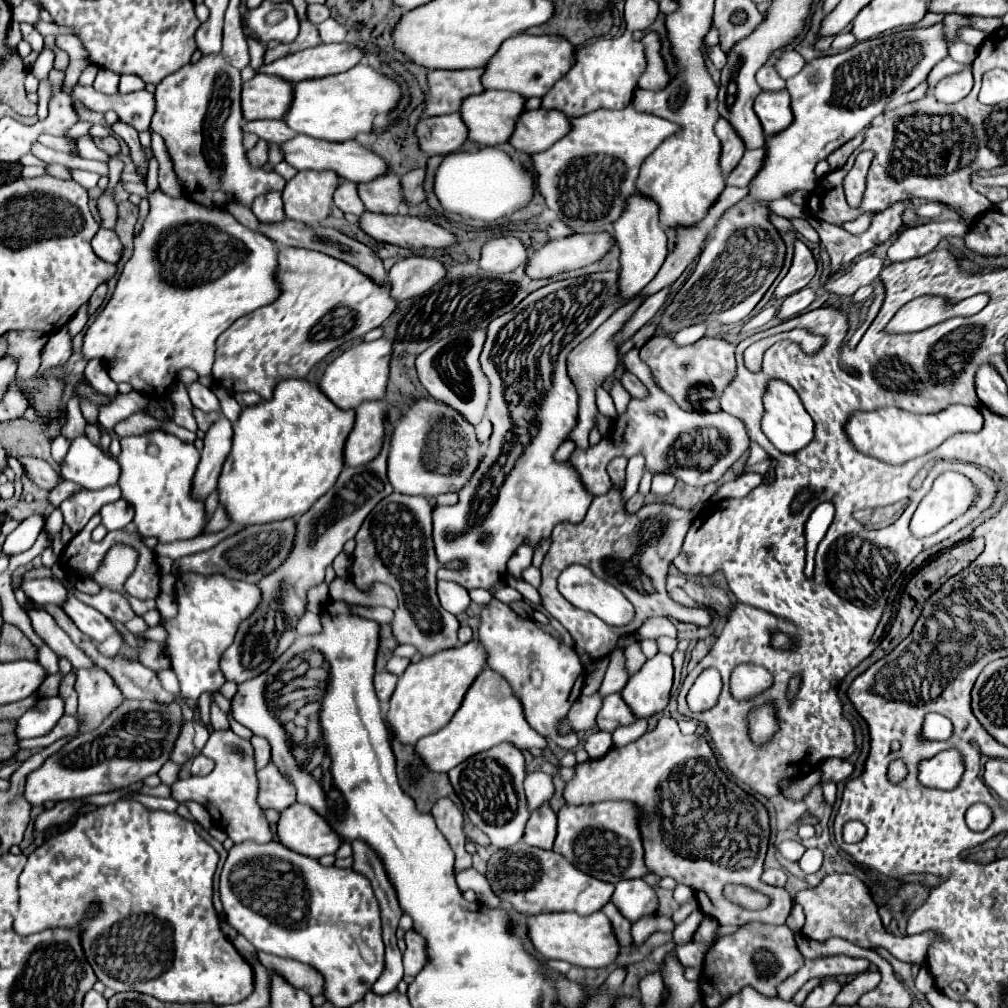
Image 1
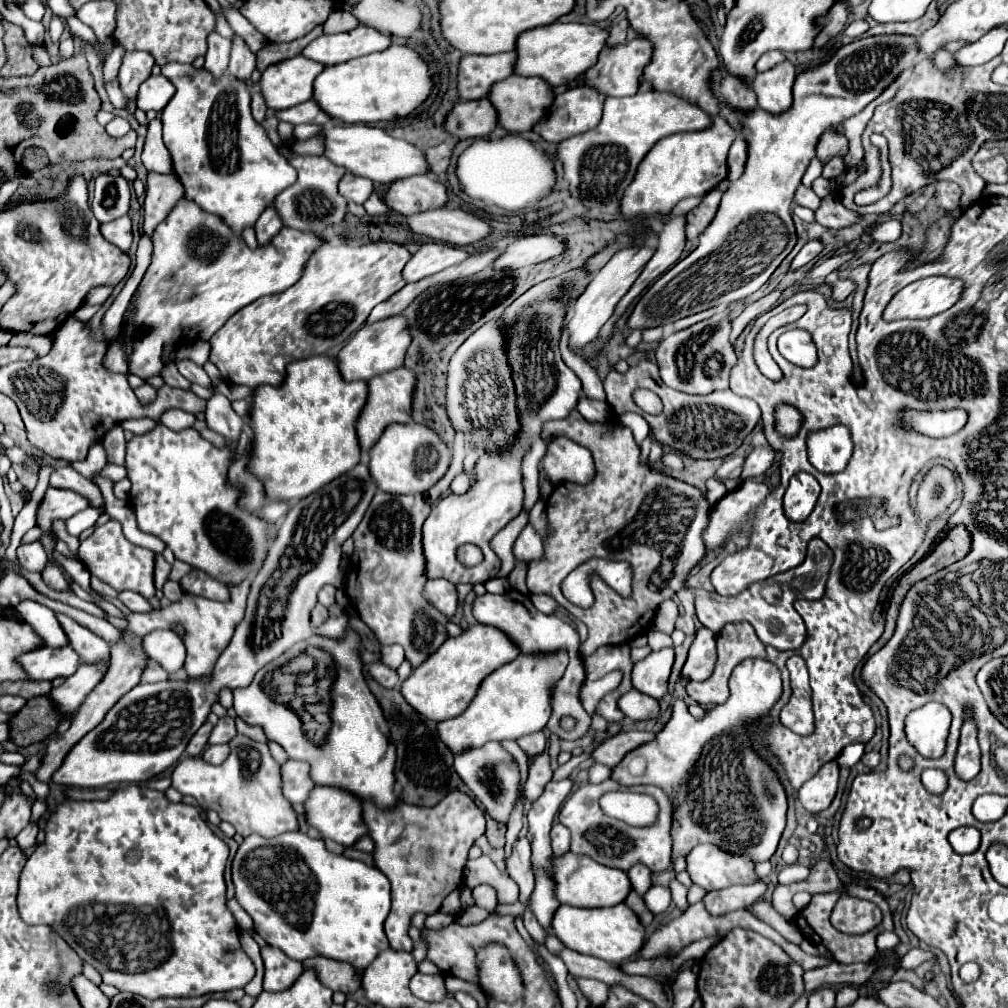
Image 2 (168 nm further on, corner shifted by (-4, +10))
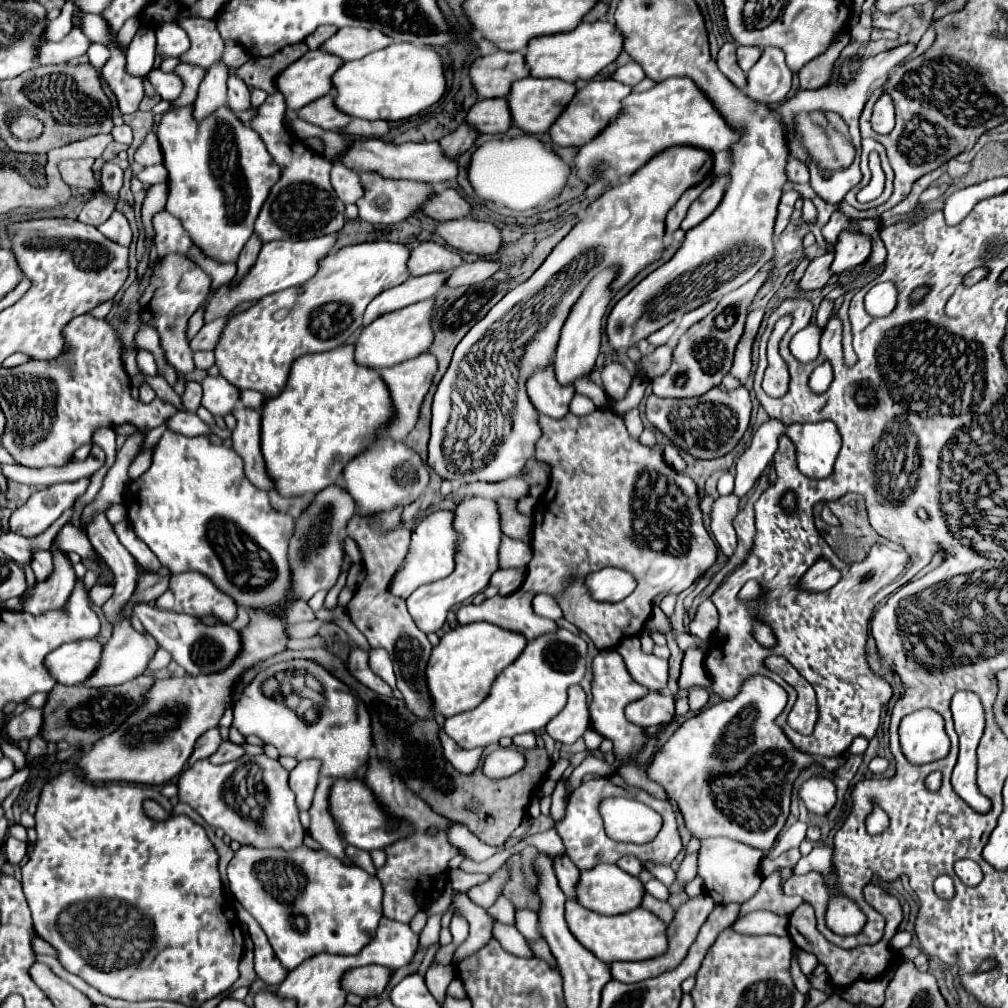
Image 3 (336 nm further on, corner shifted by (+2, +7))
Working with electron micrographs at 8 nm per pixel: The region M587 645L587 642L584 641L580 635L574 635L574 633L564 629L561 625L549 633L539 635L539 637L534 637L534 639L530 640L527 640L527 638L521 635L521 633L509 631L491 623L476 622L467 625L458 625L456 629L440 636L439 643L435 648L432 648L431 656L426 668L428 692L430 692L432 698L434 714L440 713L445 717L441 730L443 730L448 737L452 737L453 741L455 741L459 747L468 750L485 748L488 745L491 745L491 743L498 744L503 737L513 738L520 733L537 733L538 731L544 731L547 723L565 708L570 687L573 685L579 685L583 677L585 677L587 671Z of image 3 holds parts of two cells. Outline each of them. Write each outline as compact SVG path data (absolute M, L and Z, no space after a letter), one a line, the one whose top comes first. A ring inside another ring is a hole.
M486 622L458 625L456 629L440 636L439 643L435 648L432 648L426 668L428 692L430 692L432 698L434 714L440 713L443 717L448 718L477 707L490 694L497 676L521 655L523 649L527 646L527 641L527 638L521 633L509 631Z
M559 625L557 629L534 637L497 679L490 694L477 707L445 718L443 732L463 749L485 748L503 737L544 731L547 723L565 708L568 690L579 685L587 671L587 642Z

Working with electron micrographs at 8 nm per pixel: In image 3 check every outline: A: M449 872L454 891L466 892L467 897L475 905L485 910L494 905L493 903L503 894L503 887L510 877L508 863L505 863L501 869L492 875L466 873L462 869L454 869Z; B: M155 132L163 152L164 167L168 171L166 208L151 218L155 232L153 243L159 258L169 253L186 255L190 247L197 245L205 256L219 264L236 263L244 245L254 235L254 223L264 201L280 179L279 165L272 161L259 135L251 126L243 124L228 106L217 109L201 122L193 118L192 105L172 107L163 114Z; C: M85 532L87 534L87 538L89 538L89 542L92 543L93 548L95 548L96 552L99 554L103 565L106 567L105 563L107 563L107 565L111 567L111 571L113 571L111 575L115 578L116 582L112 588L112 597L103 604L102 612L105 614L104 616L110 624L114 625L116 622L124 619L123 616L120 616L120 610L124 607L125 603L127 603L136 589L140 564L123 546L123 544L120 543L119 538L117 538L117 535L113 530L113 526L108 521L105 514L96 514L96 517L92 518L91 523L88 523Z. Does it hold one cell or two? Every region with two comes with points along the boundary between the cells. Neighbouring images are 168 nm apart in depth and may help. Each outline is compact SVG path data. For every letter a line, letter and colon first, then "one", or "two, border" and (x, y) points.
A: two, border (491, 876), (478, 883), (465, 891)
B: two, border (166, 208), (180, 221), (194, 244)
C: one

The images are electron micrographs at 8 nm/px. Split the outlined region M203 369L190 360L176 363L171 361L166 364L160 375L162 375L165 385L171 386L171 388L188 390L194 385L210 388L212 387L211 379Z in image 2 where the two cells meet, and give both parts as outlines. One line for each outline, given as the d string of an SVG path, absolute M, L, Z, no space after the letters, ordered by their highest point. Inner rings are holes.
M190 360L176 362L176 365L178 371L191 382L192 386L198 385L204 388L212 387L211 379L207 376L203 367L195 365L195 363L190 362Z
M175 361L167 363L160 375L162 375L165 385L171 386L171 388L188 390L192 387L191 382L178 371Z

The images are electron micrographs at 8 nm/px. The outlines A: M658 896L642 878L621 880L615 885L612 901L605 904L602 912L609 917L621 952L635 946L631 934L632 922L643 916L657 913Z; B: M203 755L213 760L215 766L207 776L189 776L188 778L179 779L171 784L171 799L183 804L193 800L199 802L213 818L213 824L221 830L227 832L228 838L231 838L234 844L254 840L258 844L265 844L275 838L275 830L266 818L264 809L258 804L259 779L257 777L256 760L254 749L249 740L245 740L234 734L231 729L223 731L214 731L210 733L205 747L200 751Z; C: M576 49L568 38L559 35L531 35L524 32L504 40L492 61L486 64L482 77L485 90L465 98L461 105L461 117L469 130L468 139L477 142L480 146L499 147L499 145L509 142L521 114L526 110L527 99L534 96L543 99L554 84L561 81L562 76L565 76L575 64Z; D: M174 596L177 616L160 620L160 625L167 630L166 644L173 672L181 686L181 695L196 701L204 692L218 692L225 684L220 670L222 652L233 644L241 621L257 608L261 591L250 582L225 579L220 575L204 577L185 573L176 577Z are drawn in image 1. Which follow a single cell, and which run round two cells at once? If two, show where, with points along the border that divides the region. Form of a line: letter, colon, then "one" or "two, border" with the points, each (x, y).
A: two, border (612, 901), (621, 912), (631, 922)
B: one
C: two, border (485, 89), (517, 91), (527, 98)
D: one

